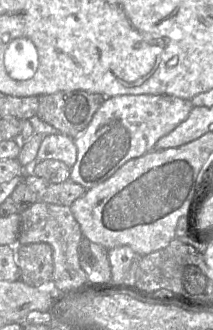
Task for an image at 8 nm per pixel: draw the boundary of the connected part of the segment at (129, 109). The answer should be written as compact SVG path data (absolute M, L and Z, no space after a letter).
M165 94L106 97L87 128L73 138L77 158L70 179L86 190L104 182L128 160L153 150L156 142L185 120L192 108L190 100Z

